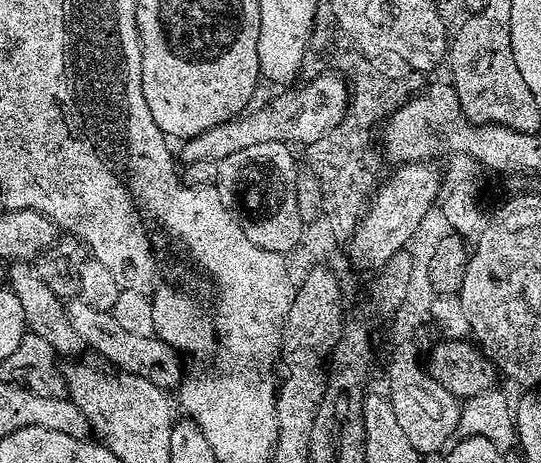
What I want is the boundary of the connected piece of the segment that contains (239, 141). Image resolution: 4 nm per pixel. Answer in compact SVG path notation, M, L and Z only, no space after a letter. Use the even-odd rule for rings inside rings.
M326 71L313 76L301 88L293 92L284 92L264 104L253 116L241 115L235 120L227 120L202 134L192 136L183 141L179 159L184 164L190 162L221 161L230 154L238 154L238 150L246 150L246 146L254 146L258 142L282 140L293 145L307 146L318 144L319 140L330 130L343 122L349 112L350 87L344 76L334 71ZM293 140L293 141L292 141ZM296 143L296 144L295 144ZM181 156L181 157L180 157Z

